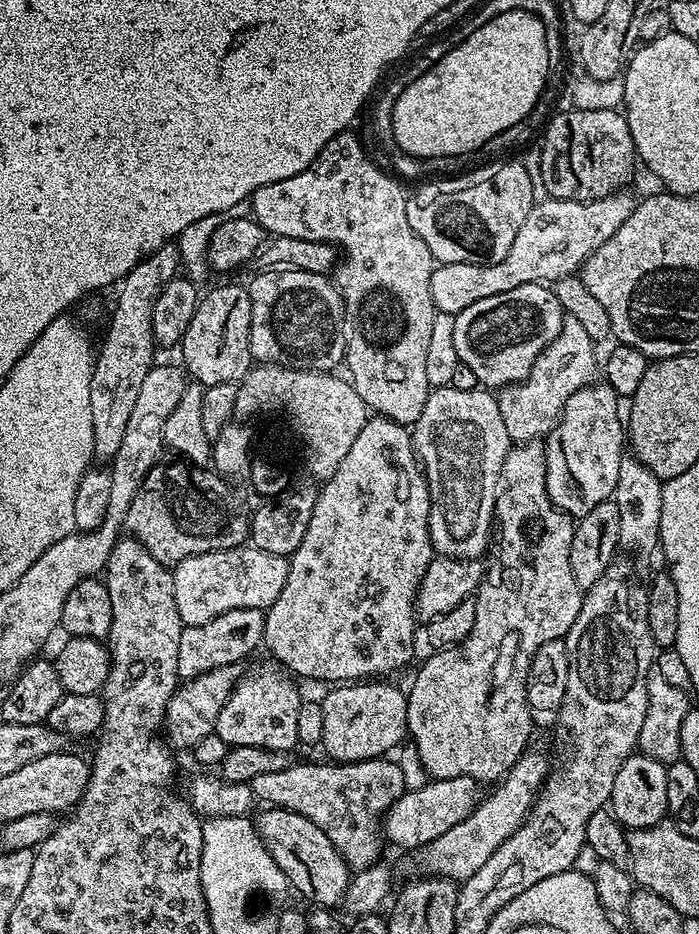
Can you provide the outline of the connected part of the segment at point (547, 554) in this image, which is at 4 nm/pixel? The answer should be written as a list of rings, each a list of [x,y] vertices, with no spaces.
[[[524,442],[519,446],[509,447],[506,454],[504,469],[500,475],[500,490],[496,494],[496,514],[494,517],[494,552],[496,548],[496,561],[487,565],[484,579],[474,593],[476,602],[476,617],[474,618],[474,630],[464,643],[453,644],[450,648],[442,648],[431,653],[432,657],[421,666],[412,680],[412,689],[407,689],[408,698],[408,736],[416,739],[414,751],[424,763],[425,773],[432,780],[458,778],[460,775],[468,775],[479,782],[485,780],[499,781],[518,762],[518,758],[529,751],[528,739],[534,733],[532,722],[532,707],[528,704],[528,672],[532,669],[534,654],[546,642],[559,640],[568,635],[570,626],[574,626],[574,618],[578,618],[578,610],[582,610],[584,592],[574,582],[574,570],[570,570],[570,542],[572,541],[573,517],[565,514],[550,498],[547,486],[548,458],[546,448],[540,442]]]

